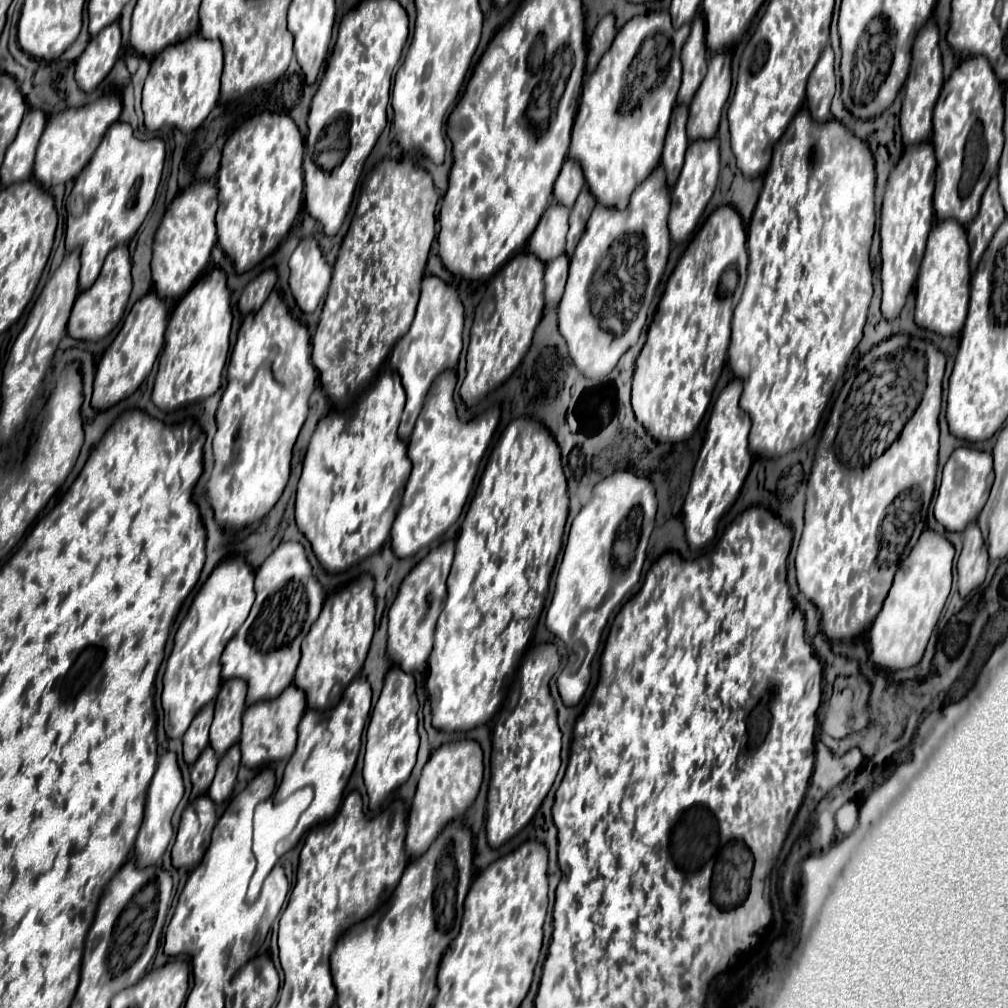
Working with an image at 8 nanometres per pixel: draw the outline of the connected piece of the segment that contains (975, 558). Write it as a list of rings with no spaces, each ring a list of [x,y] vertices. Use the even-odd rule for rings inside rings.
[[[976,523],[964,531],[964,549],[958,559],[958,591],[966,597],[972,589],[984,583],[988,571],[988,553],[984,553],[984,537]]]

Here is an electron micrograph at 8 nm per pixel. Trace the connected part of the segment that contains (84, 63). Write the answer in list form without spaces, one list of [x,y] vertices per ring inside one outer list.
[[[108,25],[100,37],[90,39],[86,51],[76,61],[76,81],[84,93],[92,93],[112,71],[120,57],[122,33],[120,25]]]

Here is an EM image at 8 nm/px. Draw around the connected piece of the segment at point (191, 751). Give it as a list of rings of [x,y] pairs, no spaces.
[[[214,703],[206,705],[196,715],[196,721],[192,721],[192,725],[188,727],[188,733],[184,733],[184,737],[182,737],[184,761],[188,763],[188,767],[192,767],[196,763],[196,759],[200,757],[200,753],[208,747],[208,729],[212,723],[212,715],[214,715]]]

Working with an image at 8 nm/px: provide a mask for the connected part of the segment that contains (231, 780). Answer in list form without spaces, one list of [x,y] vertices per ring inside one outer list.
[[[234,745],[220,761],[218,761],[218,771],[216,777],[208,789],[208,797],[214,803],[222,803],[230,797],[234,783],[236,783],[236,775],[240,769],[240,747]]]

